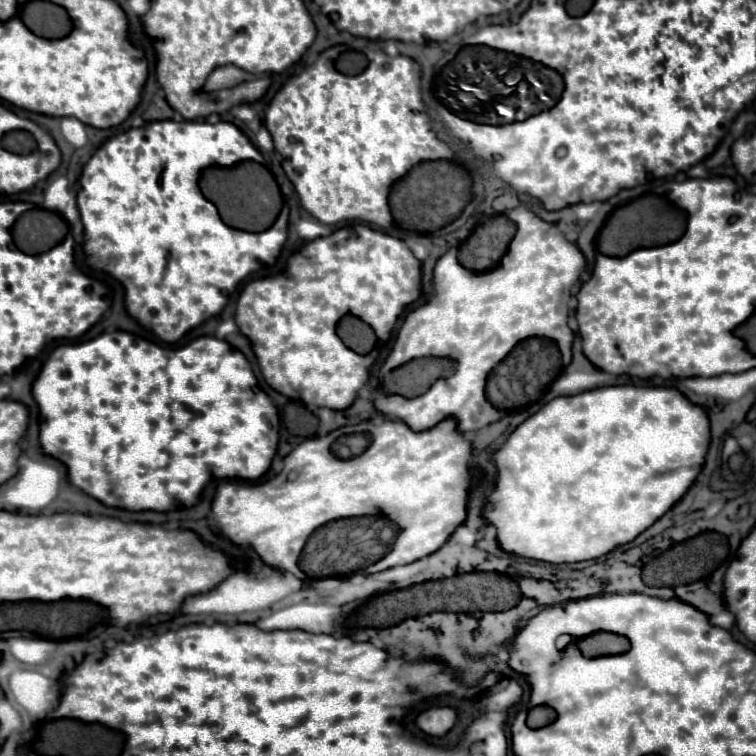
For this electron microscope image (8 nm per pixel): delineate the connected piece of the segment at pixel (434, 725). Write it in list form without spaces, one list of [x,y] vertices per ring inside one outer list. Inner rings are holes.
[[[430,707],[418,713],[416,725],[430,737],[444,737],[458,723],[458,711],[452,707]]]

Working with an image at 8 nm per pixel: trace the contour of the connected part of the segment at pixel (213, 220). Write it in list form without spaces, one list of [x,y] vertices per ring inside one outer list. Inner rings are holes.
[[[184,120],[180,123],[176,121],[150,121],[144,127],[138,129],[128,129],[124,133],[120,133],[118,137],[110,139],[106,145],[102,145],[90,159],[88,163],[82,167],[82,189],[76,195],[76,203],[78,203],[78,211],[80,211],[80,219],[84,225],[84,253],[86,253],[86,261],[90,267],[112,275],[122,287],[124,287],[124,305],[130,317],[134,317],[144,329],[152,331],[154,335],[158,335],[164,343],[175,343],[192,327],[200,325],[202,321],[206,321],[212,315],[218,315],[228,296],[233,293],[240,281],[250,275],[252,271],[258,271],[262,265],[270,265],[276,261],[286,237],[282,237],[282,221],[278,221],[278,225],[274,225],[274,229],[266,229],[266,233],[238,233],[238,229],[226,229],[226,225],[222,225],[222,221],[218,221],[218,211],[214,209],[214,205],[210,205],[210,201],[204,199],[204,196],[199,188],[198,180],[200,171],[211,166],[232,166],[243,160],[264,161],[264,157],[260,155],[260,151],[250,143],[248,137],[244,137],[244,133],[226,121],[210,124],[207,122],[196,122]],[[174,265],[178,265],[178,269],[186,269],[186,283],[178,283],[174,279]]]

